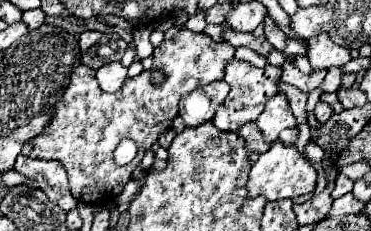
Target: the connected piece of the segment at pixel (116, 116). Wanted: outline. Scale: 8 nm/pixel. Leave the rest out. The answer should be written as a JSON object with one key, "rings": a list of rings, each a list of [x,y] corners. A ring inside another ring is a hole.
{"rings":[[[179,28],[153,50],[153,70],[163,70],[163,86],[155,88],[151,84],[151,70],[143,70],[139,76],[127,78],[115,94],[103,92],[95,80],[95,72],[81,64],[71,74],[63,96],[55,102],[49,126],[23,144],[23,154],[61,162],[69,174],[75,200],[85,204],[113,200],[123,192],[123,186],[131,180],[133,170],[151,144],[157,142],[159,134],[171,128],[181,96],[215,80],[223,80],[223,68],[233,58],[233,52],[235,48],[227,42],[215,42],[207,34]],[[123,138],[131,138],[137,144],[137,156],[127,166],[119,166],[113,160],[113,152]]]}

